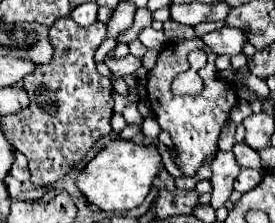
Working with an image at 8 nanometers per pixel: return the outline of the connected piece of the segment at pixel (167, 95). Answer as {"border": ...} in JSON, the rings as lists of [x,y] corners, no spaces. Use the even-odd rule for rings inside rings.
{"border":[[[194,37],[194,39],[184,39],[178,43],[166,45],[162,49],[162,53],[158,55],[156,65],[148,71],[146,91],[148,91],[148,101],[152,107],[152,113],[154,113],[156,121],[160,123],[160,127],[170,133],[170,137],[176,145],[176,165],[182,169],[184,175],[190,175],[190,177],[196,175],[198,167],[204,163],[204,159],[208,155],[218,151],[218,135],[220,135],[224,123],[228,121],[232,107],[238,103],[234,85],[218,77],[218,69],[214,65],[214,61],[216,61],[216,53],[212,53],[212,49],[208,49],[208,47],[204,49],[202,41],[198,37]],[[192,49],[202,49],[208,53],[208,65],[198,71],[198,75],[204,81],[204,89],[198,95],[174,95],[170,85],[180,73],[190,69],[188,53]]]}

